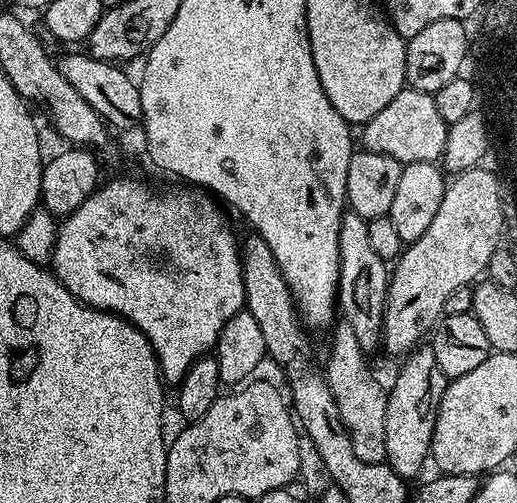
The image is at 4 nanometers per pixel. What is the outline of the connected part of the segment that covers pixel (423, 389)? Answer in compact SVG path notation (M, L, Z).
M422 344L404 359L401 371L389 386L386 400L386 456L384 461L399 477L412 480L425 462L430 461L431 440L435 432L435 420L439 412L439 404L443 400L443 392L447 385L445 373L435 364L435 352L432 345Z

